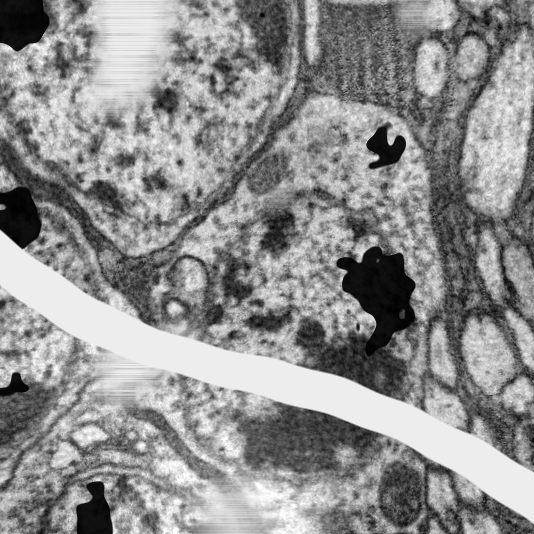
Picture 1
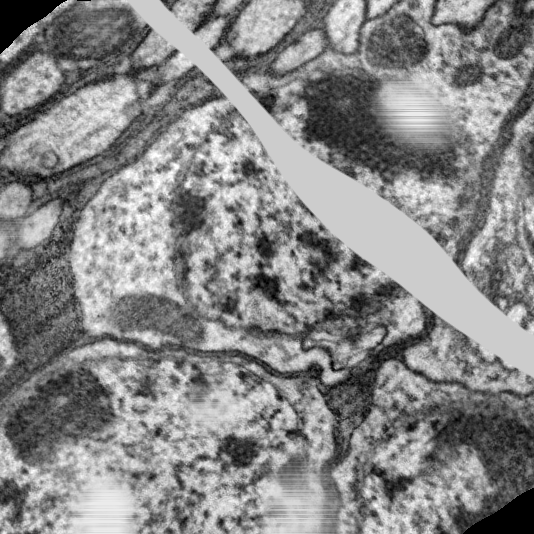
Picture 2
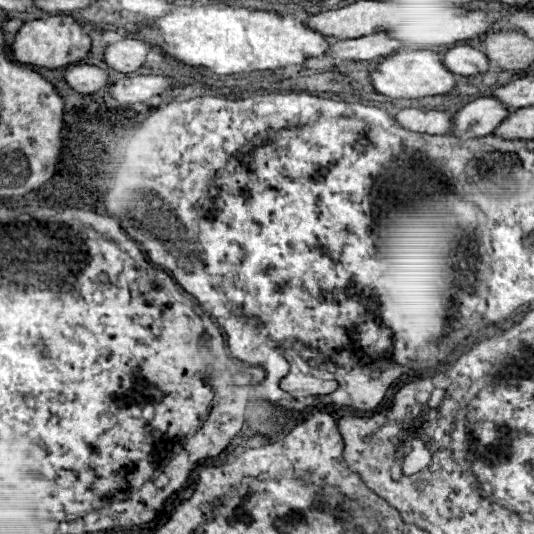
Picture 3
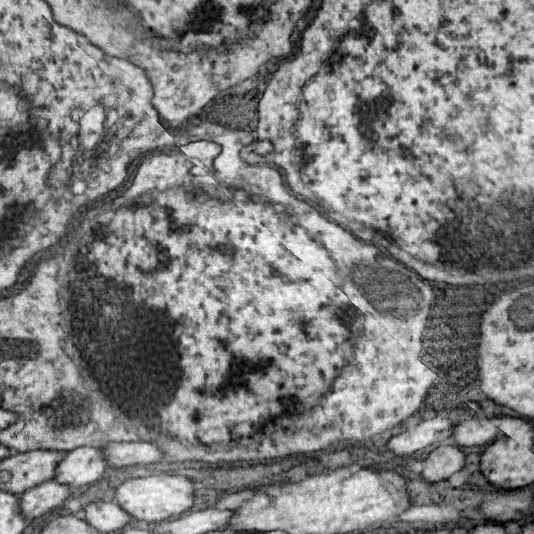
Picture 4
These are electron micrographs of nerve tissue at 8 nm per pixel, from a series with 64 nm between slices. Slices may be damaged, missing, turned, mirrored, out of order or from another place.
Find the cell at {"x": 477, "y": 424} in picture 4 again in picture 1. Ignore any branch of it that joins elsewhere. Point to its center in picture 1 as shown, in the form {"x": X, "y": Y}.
{"x": 441, "y": 17}

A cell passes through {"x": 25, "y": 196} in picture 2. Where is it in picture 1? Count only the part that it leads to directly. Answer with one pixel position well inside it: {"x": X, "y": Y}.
{"x": 471, "y": 59}

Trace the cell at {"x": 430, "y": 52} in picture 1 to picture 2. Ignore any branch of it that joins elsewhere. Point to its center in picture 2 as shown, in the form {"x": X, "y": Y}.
{"x": 38, "y": 226}

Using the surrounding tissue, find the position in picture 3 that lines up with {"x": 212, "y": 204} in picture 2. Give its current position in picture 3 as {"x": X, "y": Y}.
{"x": 266, "y": 183}

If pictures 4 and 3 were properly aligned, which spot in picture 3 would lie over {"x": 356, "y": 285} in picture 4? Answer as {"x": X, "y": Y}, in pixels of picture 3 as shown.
{"x": 179, "y": 221}

